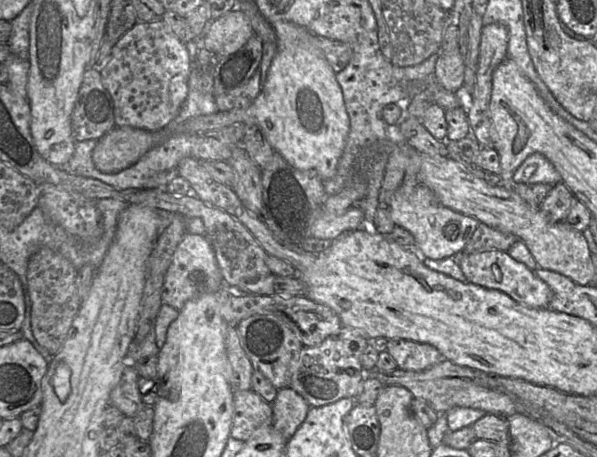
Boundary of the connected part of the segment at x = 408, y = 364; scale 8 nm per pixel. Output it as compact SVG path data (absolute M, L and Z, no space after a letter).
M406 339L388 340L387 351L405 371L422 371L444 359L434 346Z

